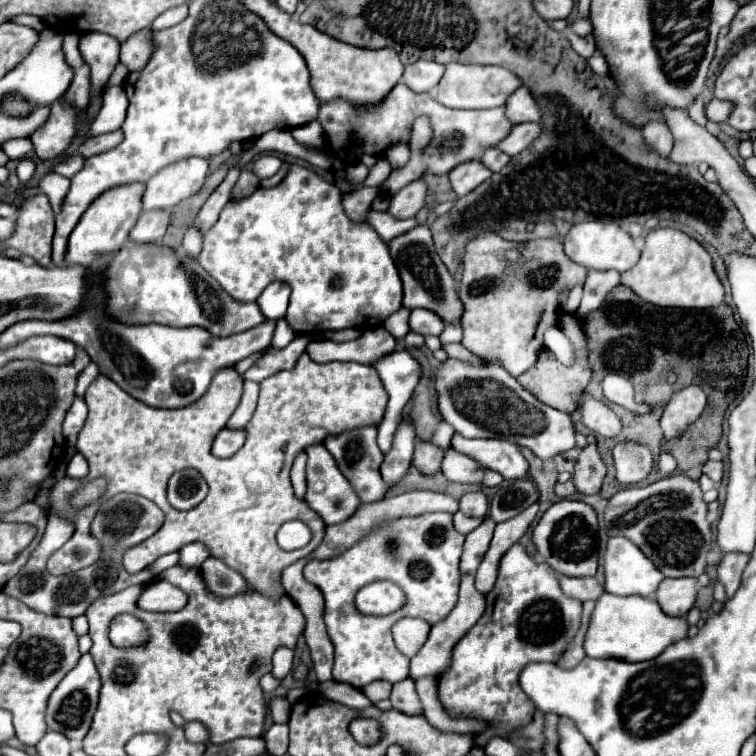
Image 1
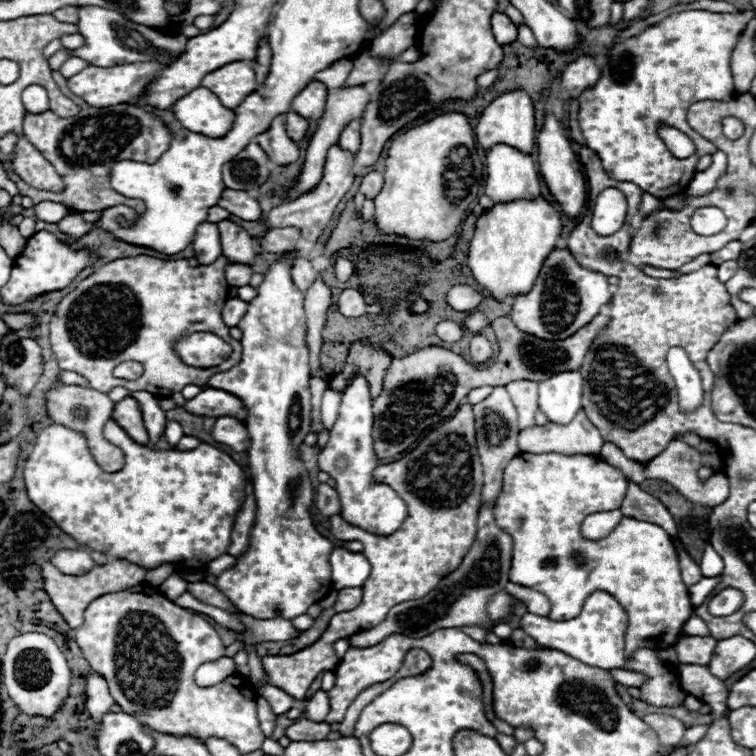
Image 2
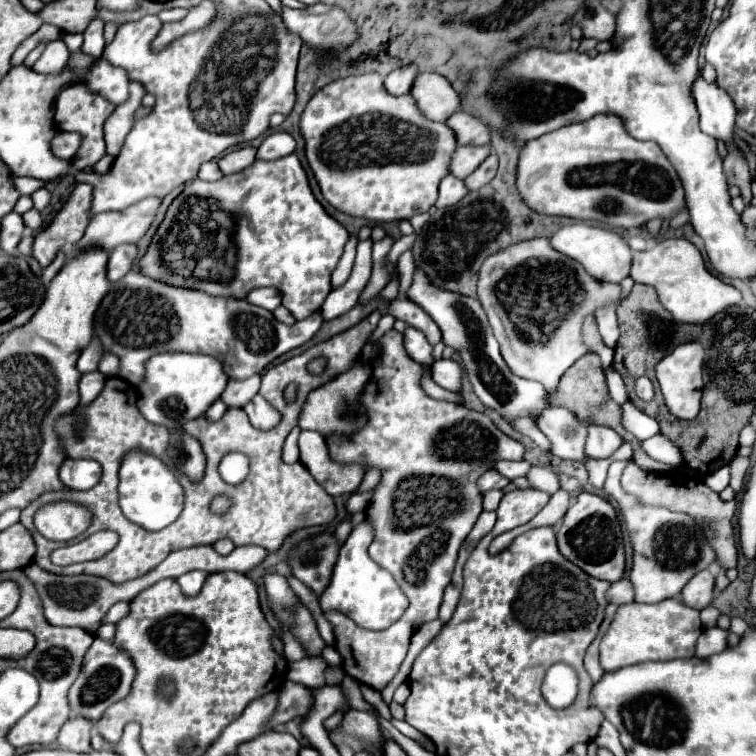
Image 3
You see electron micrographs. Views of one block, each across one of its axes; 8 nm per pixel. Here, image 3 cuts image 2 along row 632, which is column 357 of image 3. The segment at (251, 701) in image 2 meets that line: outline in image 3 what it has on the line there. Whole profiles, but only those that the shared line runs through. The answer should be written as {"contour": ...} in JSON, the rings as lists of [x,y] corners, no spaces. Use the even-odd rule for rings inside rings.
{"contour":[[[380,74],[340,78],[318,90],[302,114],[300,130],[306,140],[306,158],[326,202],[338,212],[368,222],[408,220],[414,214],[428,212],[436,202],[440,180],[448,174],[450,154],[456,150],[454,134],[444,124],[422,118],[408,94],[400,98],[386,94]]]}

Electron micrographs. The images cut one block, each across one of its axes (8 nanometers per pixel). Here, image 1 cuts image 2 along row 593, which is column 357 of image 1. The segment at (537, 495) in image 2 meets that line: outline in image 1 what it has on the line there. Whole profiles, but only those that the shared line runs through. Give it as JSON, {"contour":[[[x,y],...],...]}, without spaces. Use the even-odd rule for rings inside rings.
{"contour":[[[434,512],[406,516],[380,525],[368,532],[364,538],[360,538],[346,552],[328,560],[310,560],[306,564],[304,578],[316,584],[324,594],[324,624],[334,644],[336,682],[362,688],[364,684],[374,680],[386,680],[394,684],[408,678],[410,660],[394,646],[390,626],[396,620],[404,618],[406,612],[408,616],[416,616],[426,620],[428,624],[436,624],[454,610],[458,602],[458,562],[462,554],[462,544],[464,536],[454,530],[452,514]],[[396,524],[400,524],[400,528]],[[392,538],[396,540],[394,548],[388,546],[388,540]],[[376,580],[390,580],[404,592],[406,602],[394,614],[372,618],[356,608],[354,598],[358,590]],[[426,592],[436,592],[436,598],[424,600],[428,598]]]}

